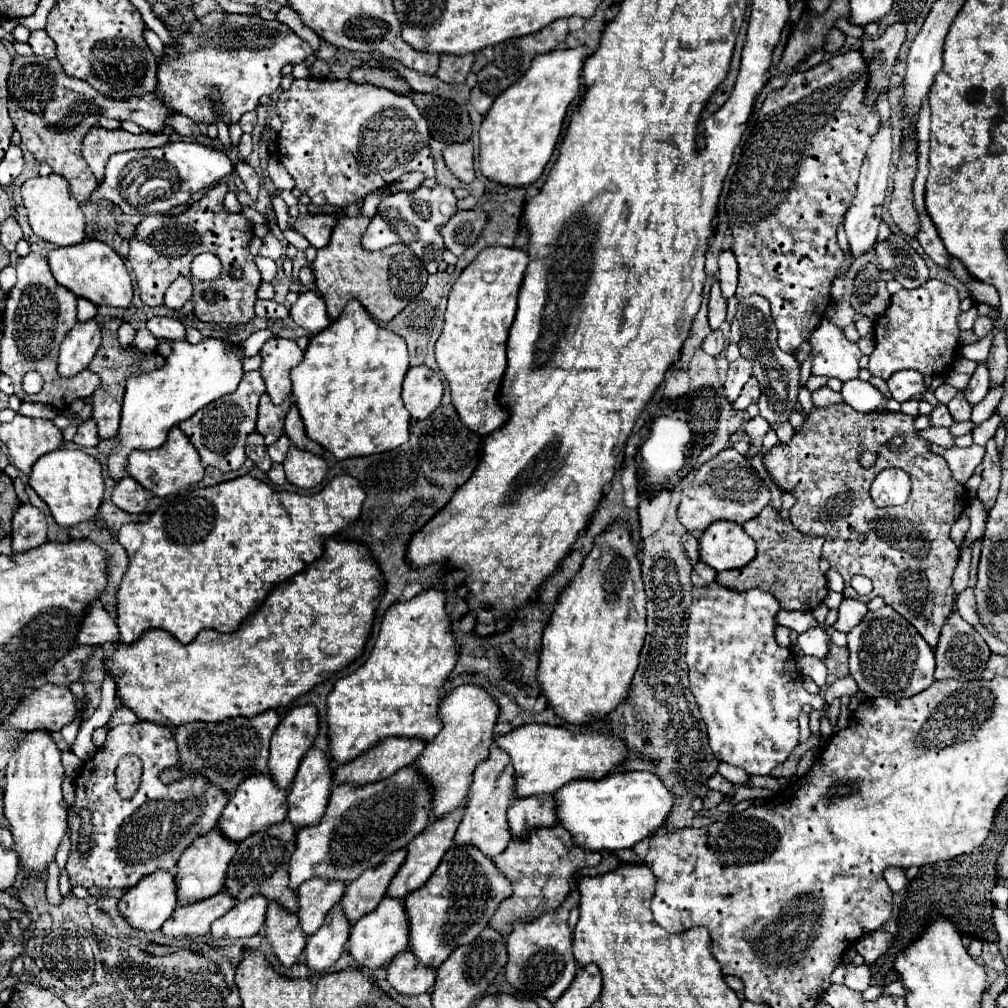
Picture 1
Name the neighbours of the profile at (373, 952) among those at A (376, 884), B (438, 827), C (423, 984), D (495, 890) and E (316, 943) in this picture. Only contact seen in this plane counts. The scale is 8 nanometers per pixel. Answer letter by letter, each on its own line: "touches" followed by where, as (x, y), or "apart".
A: touches (370, 911)
B: touches (395, 897)
C: touches (397, 954)
D: touches (407, 922)
E: touches (349, 936)

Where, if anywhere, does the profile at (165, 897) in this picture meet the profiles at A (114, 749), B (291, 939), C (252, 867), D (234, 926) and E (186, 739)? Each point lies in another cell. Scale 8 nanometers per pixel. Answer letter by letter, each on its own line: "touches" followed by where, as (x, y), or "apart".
A: touches (149, 874)
B: apart
C: apart
D: apart
E: apart

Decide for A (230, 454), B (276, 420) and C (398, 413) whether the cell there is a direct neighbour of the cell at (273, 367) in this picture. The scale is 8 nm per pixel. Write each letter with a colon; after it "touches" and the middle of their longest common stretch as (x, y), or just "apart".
A: touches (263, 380)
B: touches (276, 403)
C: touches (289, 375)

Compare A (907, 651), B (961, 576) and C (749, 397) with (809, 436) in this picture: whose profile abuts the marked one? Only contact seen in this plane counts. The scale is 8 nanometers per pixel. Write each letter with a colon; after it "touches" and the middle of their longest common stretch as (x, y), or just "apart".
A: touches (911, 625)
B: touches (953, 573)
C: apart

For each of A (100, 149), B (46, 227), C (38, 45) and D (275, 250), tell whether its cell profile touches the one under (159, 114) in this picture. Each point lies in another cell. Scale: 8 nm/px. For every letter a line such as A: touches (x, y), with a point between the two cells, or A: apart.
A: touches (84, 157)
B: touches (69, 187)
C: touches (43, 55)
D: apart

